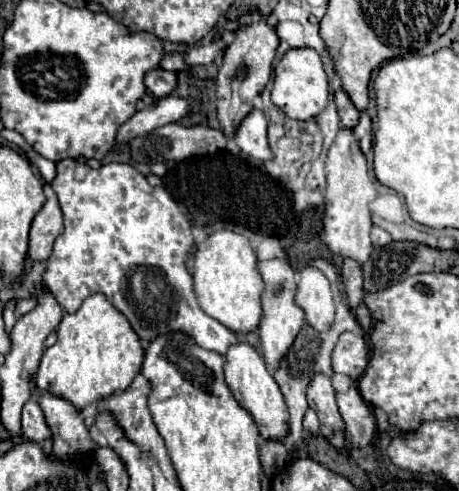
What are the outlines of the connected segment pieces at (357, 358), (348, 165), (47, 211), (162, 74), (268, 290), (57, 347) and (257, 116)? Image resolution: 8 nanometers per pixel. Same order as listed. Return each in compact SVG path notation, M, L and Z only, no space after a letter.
M343 332L333 350L333 370L357 382L369 362L369 348L365 338L357 332Z
M341 128L333 146L327 152L327 190L325 190L325 218L323 218L323 242L335 256L351 258L363 266L373 252L371 242L371 216L367 204L377 198L375 186L367 172L367 160L359 150L353 130Z
M43 184L45 204L35 214L31 230L29 230L29 254L27 258L33 262L47 260L53 252L55 238L63 232L63 214L57 202L57 194L53 192L51 184Z
M153 68L145 74L145 86L147 90L155 96L155 98L163 98L167 96L173 88L175 88L177 80L173 72L167 72L163 68Z
M275 258L267 262L259 262L259 274L265 284L265 290L261 294L261 308L263 316L259 322L259 334L261 334L261 354L267 362L269 370L277 370L281 358L287 354L291 348L293 340L297 338L303 322L305 322L305 312L295 304L295 288L297 288L297 278L295 270L289 266L287 260Z
M103 294L89 296L75 314L65 314L57 328L57 342L45 350L39 372L35 376L37 390L47 390L71 402L77 410L117 392L125 390L143 366L141 340L133 332L127 318L113 308Z
M251 110L237 126L233 134L233 142L251 158L255 160L269 160L273 158L269 144L267 144L267 118L261 110Z

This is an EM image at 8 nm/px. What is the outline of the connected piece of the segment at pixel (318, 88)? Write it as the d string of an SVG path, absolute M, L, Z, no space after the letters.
M289 48L285 52L285 56L275 66L271 100L293 120L309 120L325 110L329 100L329 86L321 58L313 48Z

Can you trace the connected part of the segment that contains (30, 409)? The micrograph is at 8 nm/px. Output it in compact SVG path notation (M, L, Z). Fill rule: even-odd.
M29 400L23 406L23 422L21 424L23 424L23 434L33 442L43 442L51 436L51 430L45 422L45 414L39 408L39 404L33 400Z

